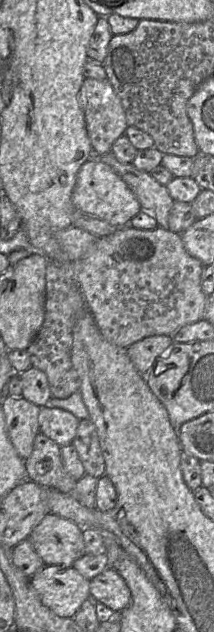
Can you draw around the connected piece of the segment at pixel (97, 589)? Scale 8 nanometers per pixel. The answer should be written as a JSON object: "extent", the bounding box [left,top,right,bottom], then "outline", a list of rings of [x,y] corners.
{"extent":[90,567,130,613],"outline":[[[108,567],[90,580],[91,598],[120,613],[130,604],[130,590],[124,579]]]}

